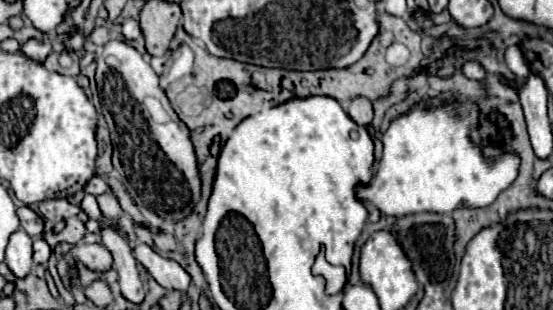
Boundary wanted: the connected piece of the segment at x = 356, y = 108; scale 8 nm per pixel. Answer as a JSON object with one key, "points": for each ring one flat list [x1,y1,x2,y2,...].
{"points":[[354,97,348,105,348,115,366,127,372,123,372,103,366,97]]}

